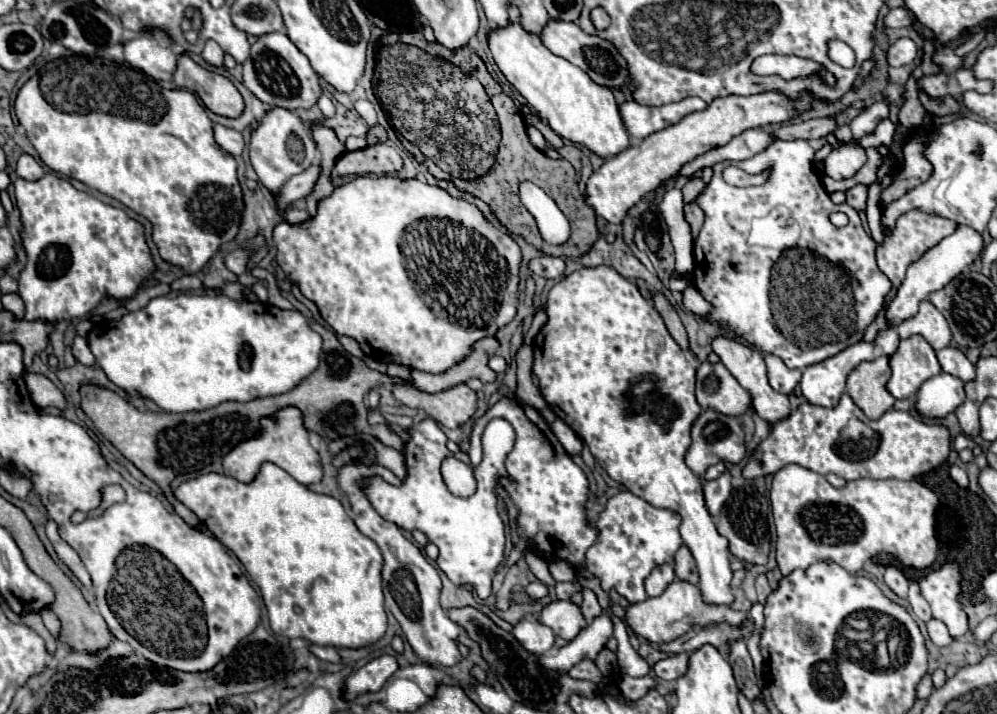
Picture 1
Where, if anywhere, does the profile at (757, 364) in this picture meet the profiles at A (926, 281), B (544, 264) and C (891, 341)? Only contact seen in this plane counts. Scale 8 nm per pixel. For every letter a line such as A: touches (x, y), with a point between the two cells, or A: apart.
A: apart
B: apart
C: apart

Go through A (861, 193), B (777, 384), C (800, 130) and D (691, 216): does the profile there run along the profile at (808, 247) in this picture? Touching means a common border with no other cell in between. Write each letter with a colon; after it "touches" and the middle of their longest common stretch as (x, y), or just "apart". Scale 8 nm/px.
A: touches (852, 206)
B: touches (783, 361)
C: touches (792, 139)
D: touches (702, 220)

